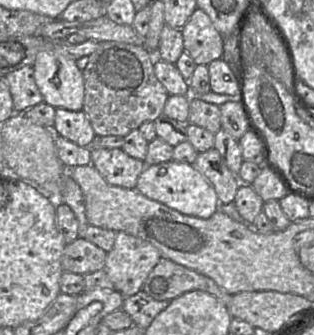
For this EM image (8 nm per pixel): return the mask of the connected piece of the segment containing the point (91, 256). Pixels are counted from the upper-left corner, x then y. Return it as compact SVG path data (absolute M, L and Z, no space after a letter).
M83 237L66 244L62 255L62 268L65 272L81 275L90 274L105 267L107 252Z

